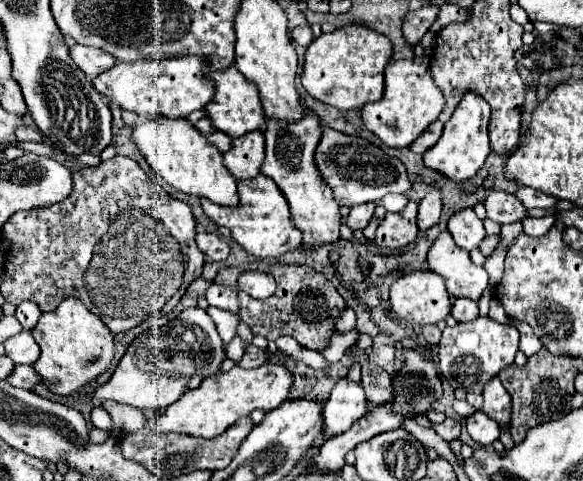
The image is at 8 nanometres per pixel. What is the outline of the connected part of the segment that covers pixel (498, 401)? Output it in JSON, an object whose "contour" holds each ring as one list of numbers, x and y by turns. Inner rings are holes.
{"contour":[[498,377,490,379,490,383,486,383,482,397,484,397,482,413,486,413,490,419,502,423,504,427,508,427,508,423,510,423,510,401,512,399,510,399,508,391,502,387]]}

